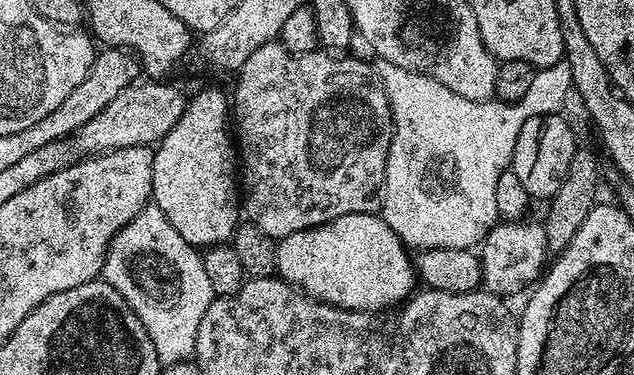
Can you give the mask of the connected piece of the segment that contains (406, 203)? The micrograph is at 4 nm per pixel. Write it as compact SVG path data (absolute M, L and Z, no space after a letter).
M376 59L373 68L385 94L391 99L391 117L395 123L381 193L383 221L411 250L474 249L482 245L489 230L500 219L497 210L497 178L501 178L501 174L510 169L521 126L525 126L525 122L529 122L529 118L534 116L558 113L559 107L566 102L567 95L572 95L573 73L569 62L561 59L553 66L538 69L529 85L529 91L514 102L504 102L498 98L461 98L461 94L453 94L449 86L441 86L441 82L425 74L401 70L401 66L393 66L393 62Z

